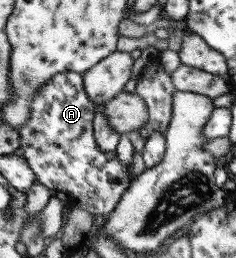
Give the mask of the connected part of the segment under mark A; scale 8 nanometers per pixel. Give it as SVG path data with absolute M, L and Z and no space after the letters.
M62 71L52 75L44 85L38 87L36 95L30 97L30 117L18 131L18 143L22 148L22 158L32 170L37 181L44 185L51 197L58 198L64 209L80 208L93 216L110 213L122 192L130 183L128 169L121 165L115 151L100 151L93 135L94 107L92 101L86 97L82 87L81 74Z

